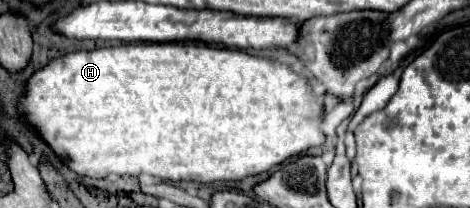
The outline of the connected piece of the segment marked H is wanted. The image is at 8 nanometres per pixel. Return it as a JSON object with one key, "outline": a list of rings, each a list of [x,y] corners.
{"outline":[[[123,44],[113,48],[95,48],[89,52],[75,52],[67,54],[63,58],[51,60],[47,66],[37,70],[29,82],[27,82],[27,96],[21,100],[23,112],[27,122],[31,122],[41,138],[65,160],[65,164],[89,178],[105,178],[109,174],[151,174],[161,180],[191,180],[191,182],[219,182],[219,180],[243,180],[247,176],[257,176],[263,172],[273,170],[275,166],[281,166],[285,162],[291,162],[299,156],[303,156],[309,148],[319,148],[325,144],[325,132],[321,130],[323,124],[323,98],[317,96],[309,88],[309,78],[303,74],[297,74],[289,64],[285,62],[273,62],[265,60],[247,52],[239,50],[227,50],[227,48],[211,48],[203,44]]]}

